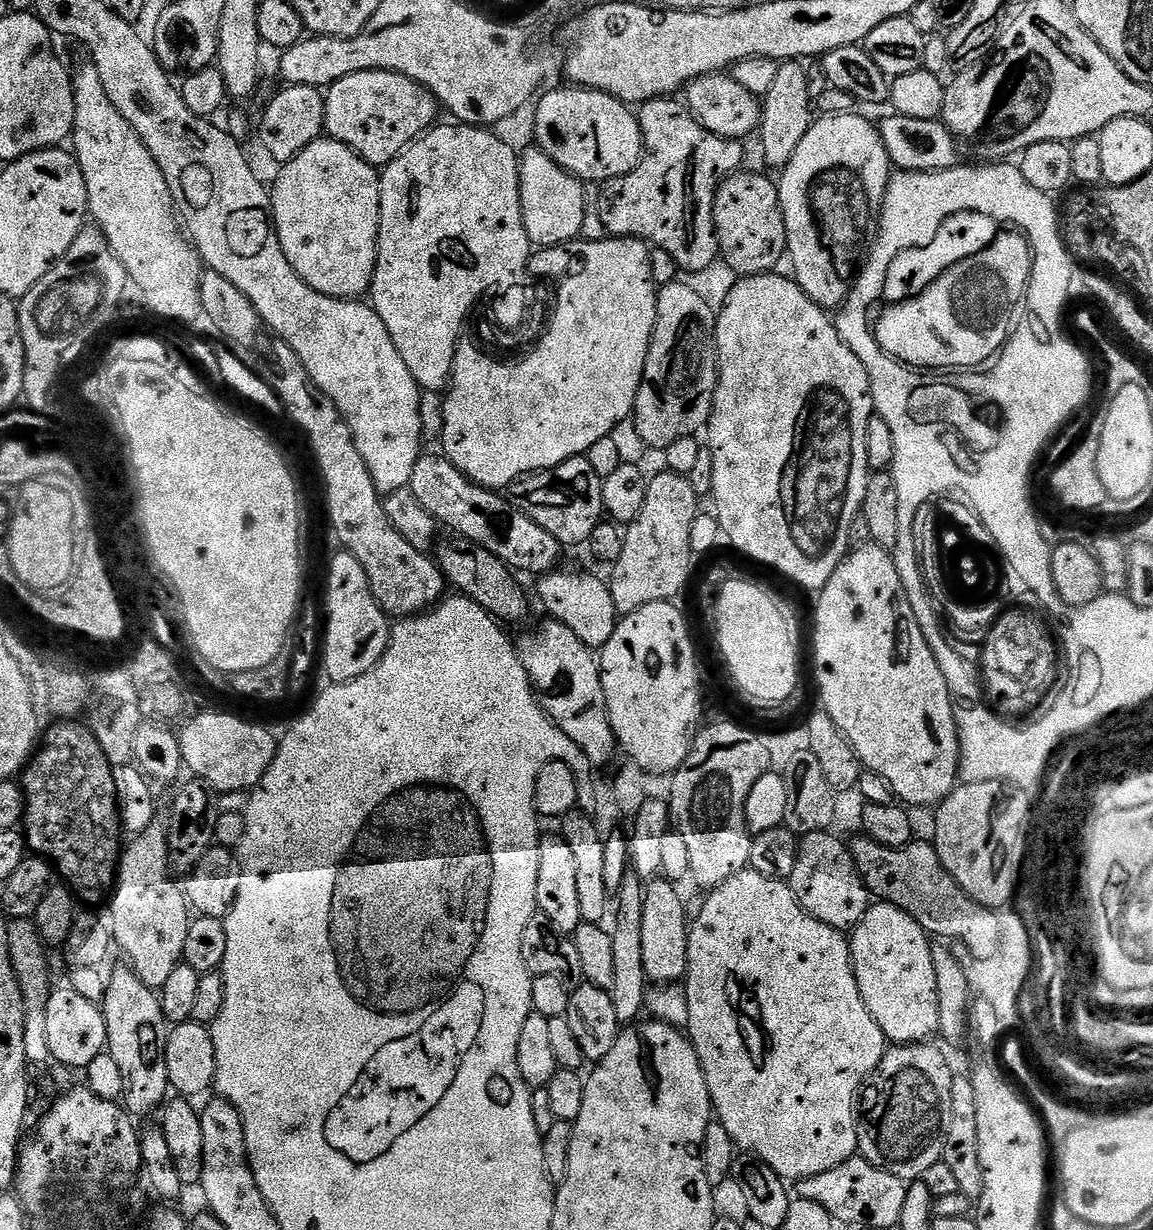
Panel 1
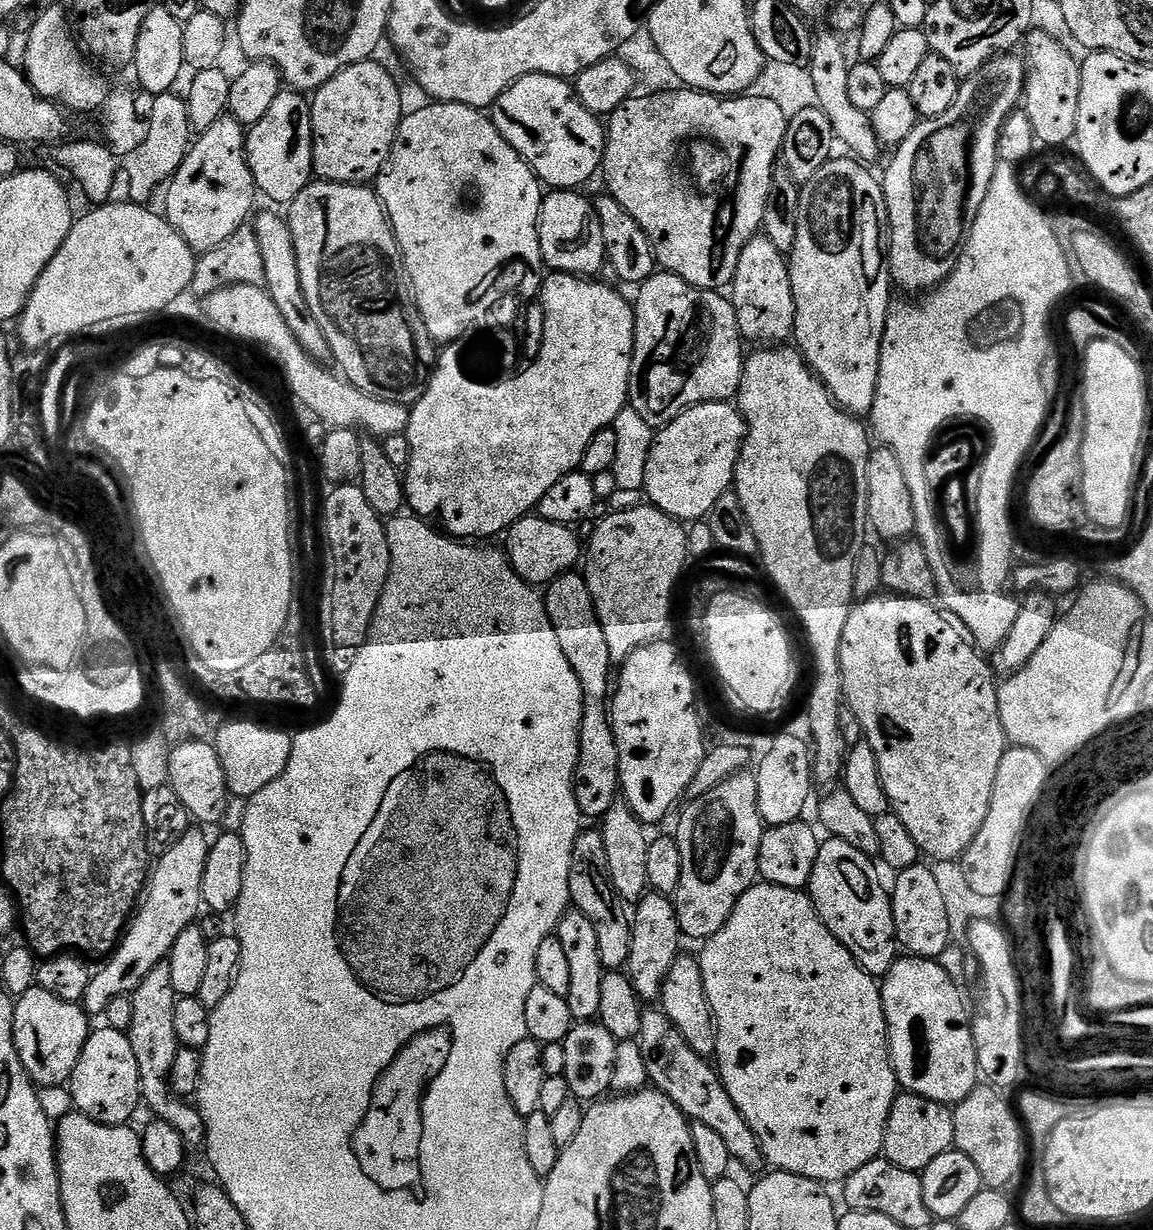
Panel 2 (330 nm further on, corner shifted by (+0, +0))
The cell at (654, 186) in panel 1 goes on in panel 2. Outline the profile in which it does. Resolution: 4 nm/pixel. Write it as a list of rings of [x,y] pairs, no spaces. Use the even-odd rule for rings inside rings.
[[[685,86],[680,90],[643,95],[629,96],[607,117],[602,165],[607,195],[613,196],[618,206],[622,206],[622,210],[626,210],[626,214],[646,230],[656,251],[656,263],[663,271],[671,272],[695,288],[727,289],[738,270],[738,258],[742,258],[746,242],[754,239],[764,227],[764,215],[772,196],[772,180],[776,177],[782,156],[789,116],[782,106],[770,102],[770,98],[755,94],[725,98]],[[697,138],[721,148],[728,159],[728,174],[722,187],[709,191],[712,192],[709,196],[692,192],[689,177],[684,177],[676,165],[680,147]]]

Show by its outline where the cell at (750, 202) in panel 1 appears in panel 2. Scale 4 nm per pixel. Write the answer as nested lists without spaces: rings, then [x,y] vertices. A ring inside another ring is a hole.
[[[757,234],[750,242],[746,242],[742,250],[742,258],[738,258],[738,270],[730,285],[730,299],[732,308],[736,311],[740,335],[745,341],[761,340],[761,345],[772,346],[777,342],[787,341],[784,339],[788,335],[789,339],[797,331],[794,290],[788,273],[788,260],[785,253],[780,252],[778,246],[774,246],[774,242],[770,242],[763,234]]]

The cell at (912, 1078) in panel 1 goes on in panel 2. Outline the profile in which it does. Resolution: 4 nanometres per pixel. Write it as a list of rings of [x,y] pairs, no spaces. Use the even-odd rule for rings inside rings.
[[[911,1094],[897,1095],[884,1131],[883,1159],[894,1162],[894,1166],[902,1166],[902,1170],[920,1174],[934,1158],[955,1145],[952,1114],[953,1109],[949,1105],[939,1104],[930,1098]]]

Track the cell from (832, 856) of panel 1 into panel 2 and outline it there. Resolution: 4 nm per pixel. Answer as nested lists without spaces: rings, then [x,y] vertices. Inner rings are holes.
[[[825,839],[818,850],[818,858],[814,862],[806,891],[830,934],[834,934],[834,938],[838,938],[838,942],[850,950],[862,970],[882,978],[890,966],[894,966],[898,959],[898,943],[892,898],[889,892],[878,886],[874,863],[870,857],[854,850],[850,842]]]

